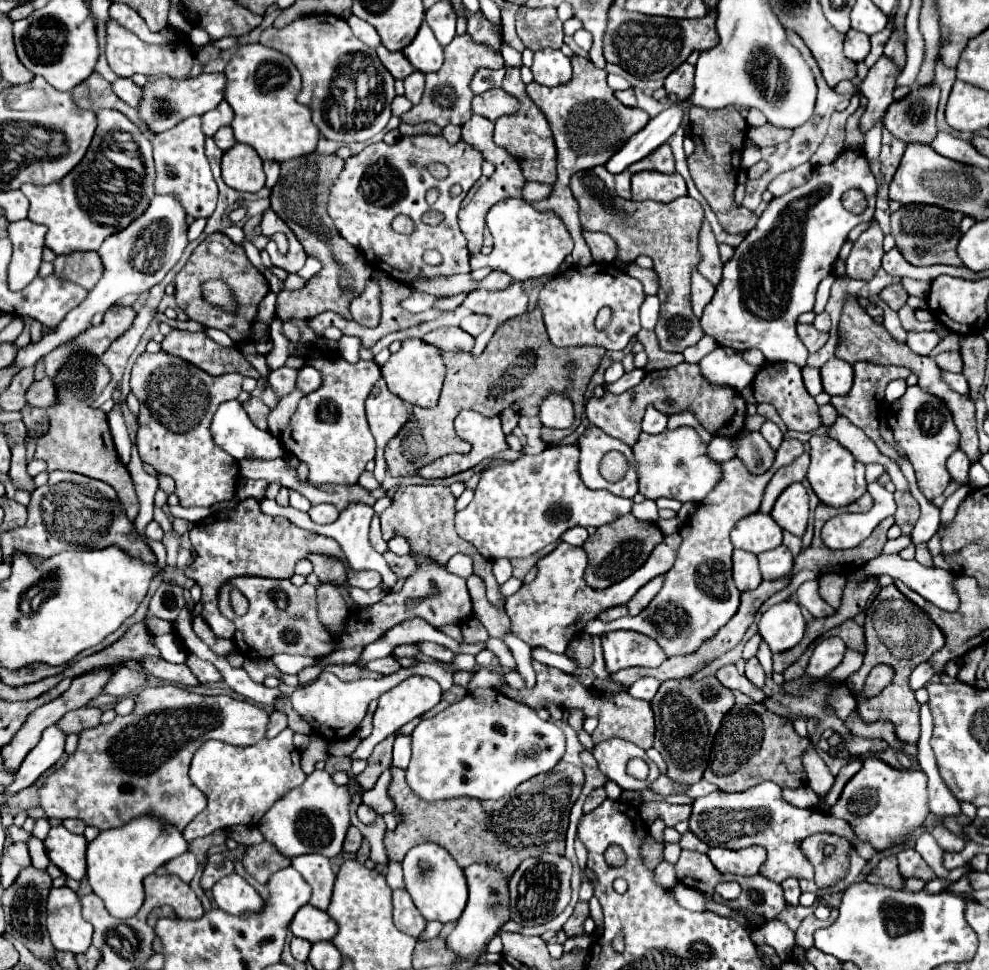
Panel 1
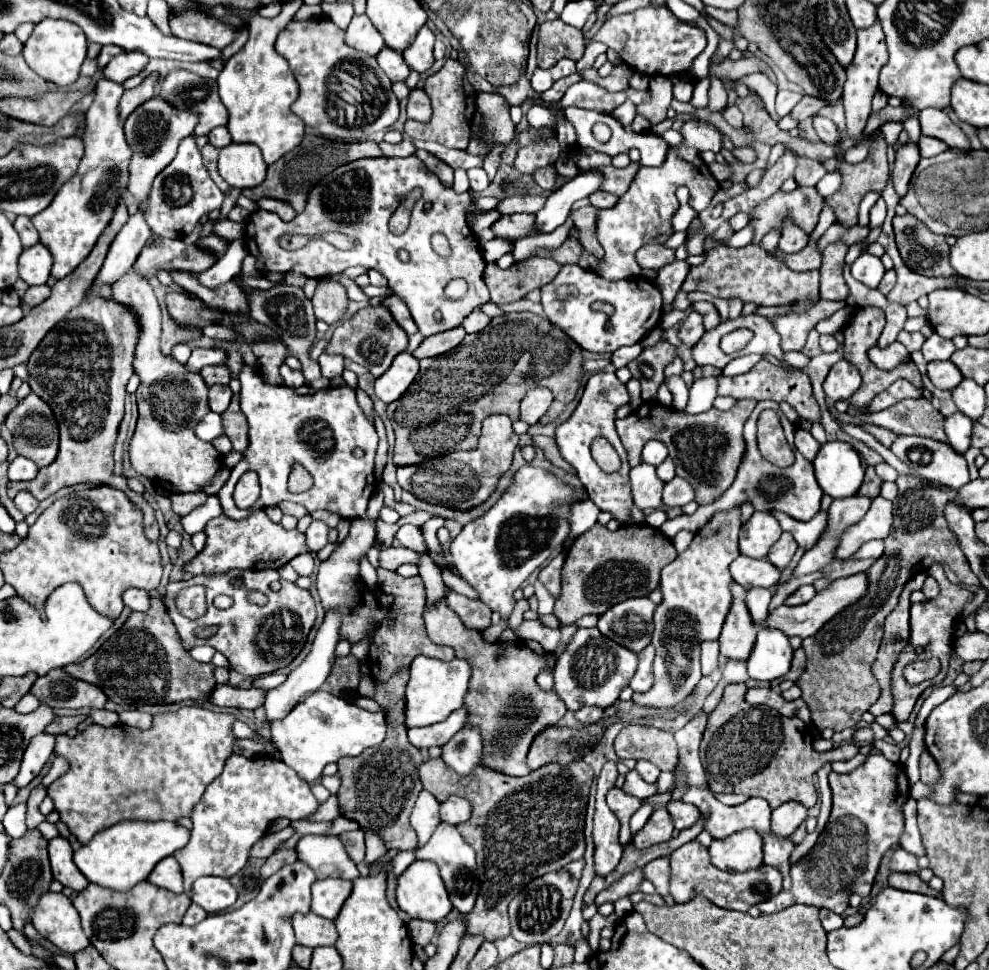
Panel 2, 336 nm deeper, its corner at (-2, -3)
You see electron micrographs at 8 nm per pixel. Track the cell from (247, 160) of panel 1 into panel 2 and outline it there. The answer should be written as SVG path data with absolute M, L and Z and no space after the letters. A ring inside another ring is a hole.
M229 144L219 150L219 174L233 188L253 188L265 180L267 164L255 144Z

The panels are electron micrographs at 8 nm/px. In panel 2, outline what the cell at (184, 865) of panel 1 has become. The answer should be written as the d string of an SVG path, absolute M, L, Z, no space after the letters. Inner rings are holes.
M167 856L165 860L161 860L153 872L147 878L151 884L171 890L175 894L183 892L183 876L181 876L181 866L173 856Z

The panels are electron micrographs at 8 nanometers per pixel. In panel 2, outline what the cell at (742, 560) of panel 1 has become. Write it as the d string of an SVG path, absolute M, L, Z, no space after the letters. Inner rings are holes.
M739 556L731 562L731 576L745 590L749 588L771 588L779 582L779 568L773 566L767 558L755 560L747 556Z

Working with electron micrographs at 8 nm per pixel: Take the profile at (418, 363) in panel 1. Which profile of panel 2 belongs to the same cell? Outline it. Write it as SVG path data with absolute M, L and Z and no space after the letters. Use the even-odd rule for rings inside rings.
M403 352L393 360L391 368L375 380L377 398L383 400L385 404L395 402L409 388L409 384L415 380L417 374L419 374L419 360L413 354Z

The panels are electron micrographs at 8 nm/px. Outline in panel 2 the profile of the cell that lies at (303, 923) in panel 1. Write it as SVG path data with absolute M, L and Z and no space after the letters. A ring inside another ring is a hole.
M297 912L293 916L293 928L295 928L297 944L301 946L319 948L319 946L335 946L337 942L335 924L313 912L307 912L307 914Z

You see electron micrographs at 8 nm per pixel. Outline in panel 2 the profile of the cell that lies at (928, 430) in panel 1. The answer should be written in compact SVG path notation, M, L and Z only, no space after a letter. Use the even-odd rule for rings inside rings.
M899 436L893 442L891 452L901 462L905 462L919 478L925 478L929 482L937 482L937 484L947 486L951 490L959 490L961 486L965 486L971 480L965 458L959 452L955 452L949 444L943 444L943 442L937 442L931 438L921 438L921 436Z

